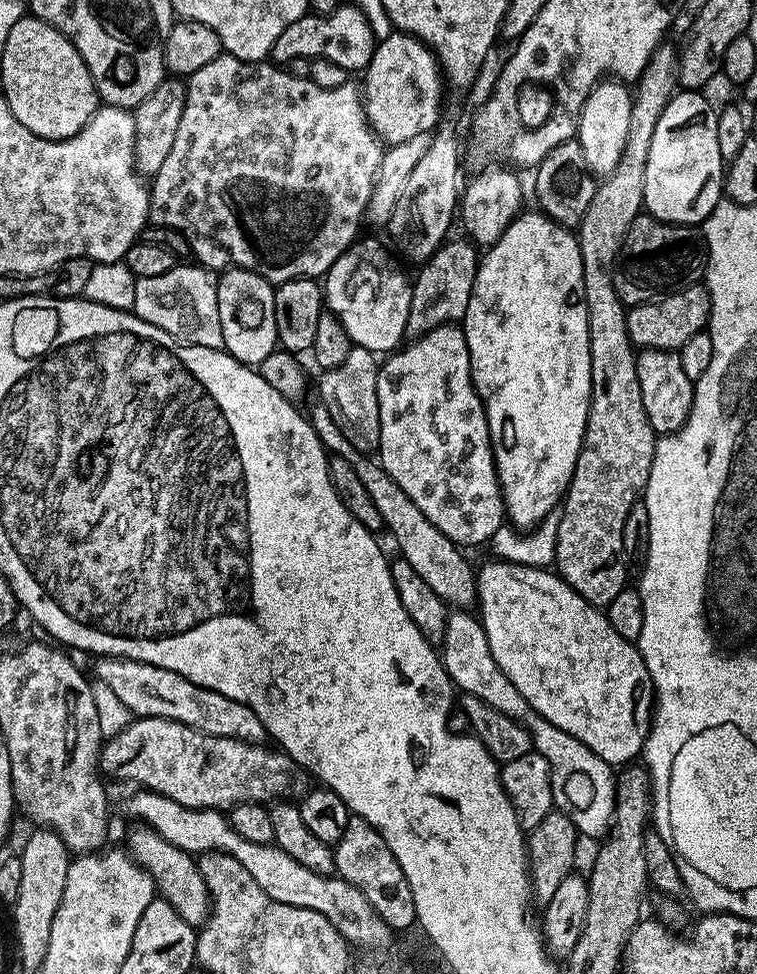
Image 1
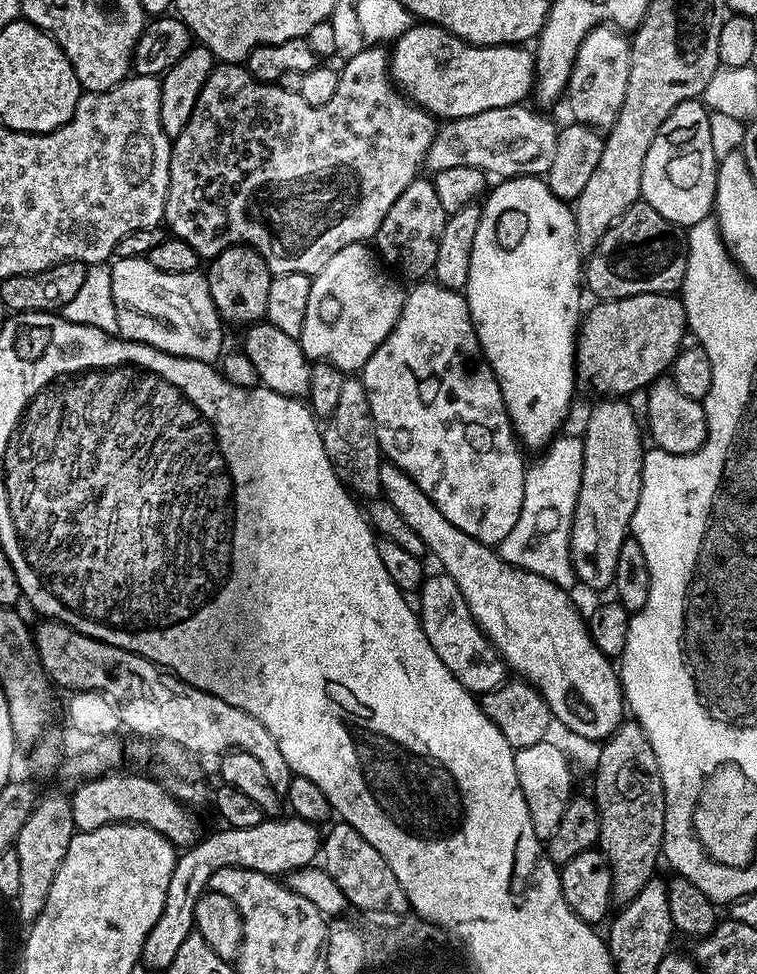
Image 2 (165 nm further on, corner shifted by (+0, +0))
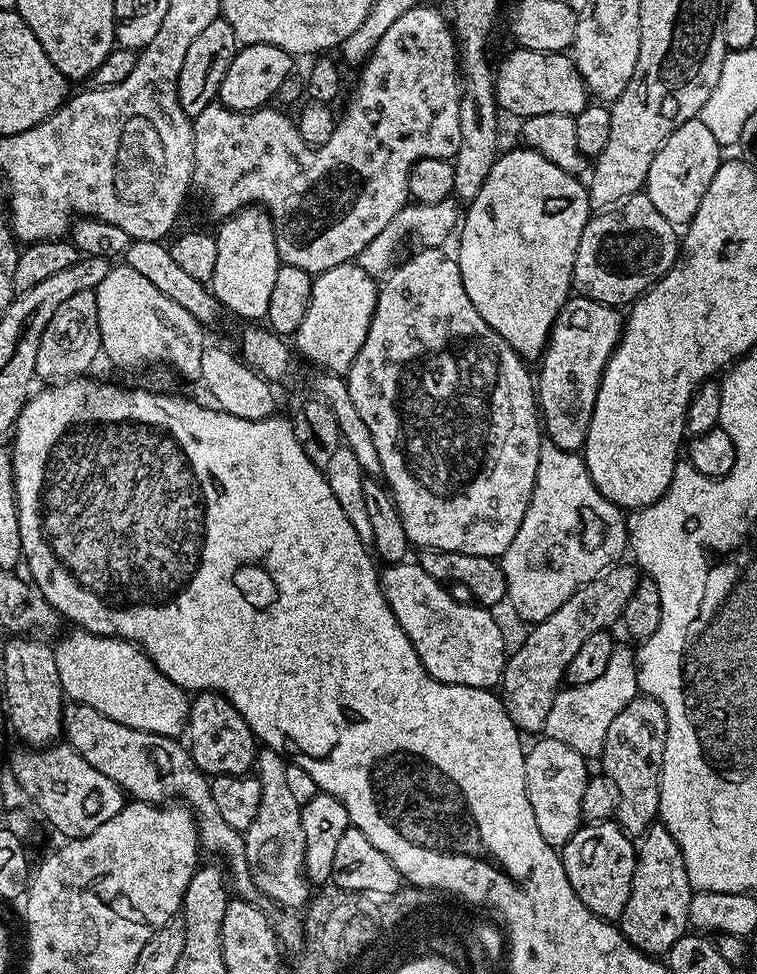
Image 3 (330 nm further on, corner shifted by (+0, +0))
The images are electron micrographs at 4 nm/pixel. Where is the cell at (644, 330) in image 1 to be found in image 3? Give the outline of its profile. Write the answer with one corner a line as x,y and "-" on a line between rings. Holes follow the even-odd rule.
573,295
560,307
548,344
539,357
540,376
538,372
534,391
542,428
547,439
562,450
580,452
583,449
602,374
620,341
622,316
616,312
619,311
613,305

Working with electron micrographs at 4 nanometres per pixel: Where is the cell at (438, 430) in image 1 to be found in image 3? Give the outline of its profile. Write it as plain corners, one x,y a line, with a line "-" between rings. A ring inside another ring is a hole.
424,246
419,250
421,252
414,253
405,264
397,263
387,273
388,281
379,285
376,309
372,315
370,330
366,334
366,342
362,342
362,350
346,373
350,398
354,401
354,406
358,406
358,411
370,429
370,438
374,438
382,480
396,503
402,526
406,526
409,545
416,547
417,544
417,549
420,550
499,558
503,556
506,546
514,542
514,534
518,534
518,526
522,526
522,518
526,518
526,506
530,506
534,478
538,474
542,421
534,391
534,376
533,373
532,376
528,373
529,365
520,355
488,325
486,318
482,318
478,310
474,310
474,302
470,302
470,294
466,294
466,286
462,282
459,259
455,255
447,256
443,252
445,249
440,246

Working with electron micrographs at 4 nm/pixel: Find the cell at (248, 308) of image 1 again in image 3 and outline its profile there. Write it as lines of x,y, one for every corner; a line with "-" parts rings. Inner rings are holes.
259,206
244,208
241,212
227,217
223,221
220,232
215,233
218,242
218,259
214,262
214,278
210,282
210,290
225,309
228,308
236,316
248,320
244,322
260,322
268,315
270,293
274,290
274,278
278,278
280,255
276,245
276,235
272,225
272,217

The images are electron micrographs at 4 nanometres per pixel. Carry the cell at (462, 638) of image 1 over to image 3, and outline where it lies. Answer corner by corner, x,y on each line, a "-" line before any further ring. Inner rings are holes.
419,562
387,565
380,572
380,586
384,589
384,597
390,610
394,610
394,618
398,618
398,626
406,630
406,638
410,638
422,666
426,666
426,670
435,680
443,684
471,688
492,690
497,687
498,674
504,671
506,651
504,652
504,632
489,609
475,602
463,604
462,601
455,600
441,581
430,578
430,574
422,570

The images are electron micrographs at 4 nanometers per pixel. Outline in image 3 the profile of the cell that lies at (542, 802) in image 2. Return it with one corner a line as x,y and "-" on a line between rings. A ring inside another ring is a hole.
540,738
533,748
527,749
524,757
526,772
526,794
530,798
530,807
534,810
534,822
538,822
538,831
542,838
557,850
581,827
582,790
590,778
585,758
563,742

